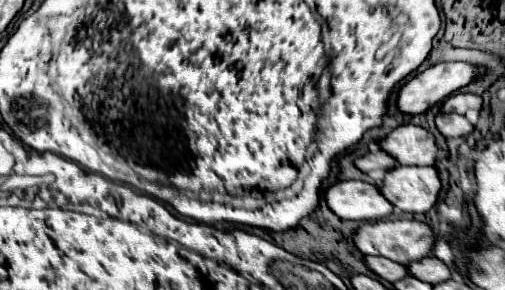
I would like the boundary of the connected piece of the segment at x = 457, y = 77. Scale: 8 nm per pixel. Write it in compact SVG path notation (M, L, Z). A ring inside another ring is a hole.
M466 62L430 66L400 86L396 106L402 114L422 114L426 108L440 104L452 92L472 82L478 74L480 70Z

